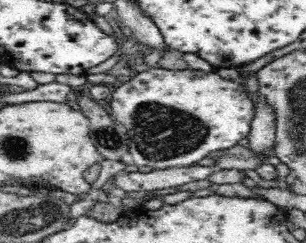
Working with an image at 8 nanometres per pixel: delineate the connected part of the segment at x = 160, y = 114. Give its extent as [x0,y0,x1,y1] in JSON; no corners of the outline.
[105,69,255,169]

